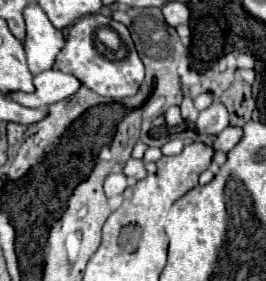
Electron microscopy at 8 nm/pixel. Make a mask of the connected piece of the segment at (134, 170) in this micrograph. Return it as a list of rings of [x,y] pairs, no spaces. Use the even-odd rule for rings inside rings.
[[[130,158],[128,162],[126,162],[126,166],[124,166],[124,170],[122,170],[126,176],[132,176],[132,178],[136,178],[136,180],[142,180],[144,176],[146,176],[146,170],[144,170],[144,162],[142,160],[134,160],[134,158]]]

